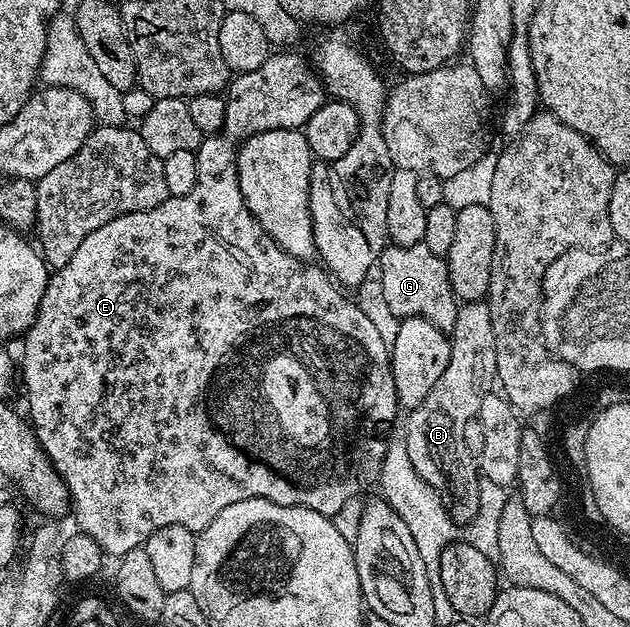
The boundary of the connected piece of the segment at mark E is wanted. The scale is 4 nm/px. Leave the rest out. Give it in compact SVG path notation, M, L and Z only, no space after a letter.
M273 52L270 53L267 60L263 60L263 64L259 64L259 68L255 68L255 72L236 75L227 87L225 115L223 116L221 129L215 134L202 137L201 147L195 152L197 155L195 160L195 188L191 188L191 192L187 192L187 196L169 197L165 202L159 204L158 207L151 208L149 211L133 211L130 214L121 215L117 219L111 220L110 223L103 224L95 232L91 232L83 240L79 248L75 249L67 265L61 270L53 270L50 273L49 283L43 292L43 300L39 304L39 312L35 316L29 331L23 335L25 351L22 352L21 358L19 354L19 374L20 377L21 374L25 377L25 390L29 393L28 421L33 427L33 431L37 433L37 439L42 448L44 448L45 454L52 460L54 468L57 469L59 476L67 484L71 503L71 518L77 521L76 529L80 533L86 534L91 540L95 540L95 544L99 544L102 555L109 556L109 554L113 554L112 557L114 559L121 558L127 552L131 552L131 548L144 546L147 539L151 536L151 532L155 532L159 528L167 528L167 524L179 524L183 528L194 532L205 530L207 524L211 524L211 520L215 520L215 516L219 516L219 512L223 512L223 508L227 508L227 504L235 504L239 500L262 498L275 504L311 508L320 514L337 516L337 513L364 488L365 482L371 481L372 478L374 481L381 473L383 456L387 452L391 441L389 425L396 420L397 413L399 413L393 369L389 363L390 347L383 344L383 336L379 336L379 331L375 329L375 324L371 324L369 317L363 316L363 312L357 307L356 301L352 297L344 298L340 294L342 291L335 285L334 279L320 265L302 264L298 259L292 258L286 250L280 250L270 240L265 229L257 223L253 218L252 212L247 208L241 190L235 188L235 167L237 165L239 144L244 143L245 139L250 138L251 135L261 134L265 130L301 130L307 124L307 120L311 120L311 116L315 116L318 108L327 101L327 91L320 77L316 73L311 72L307 62L306 66L304 60L297 54L277 54L277 52Z

